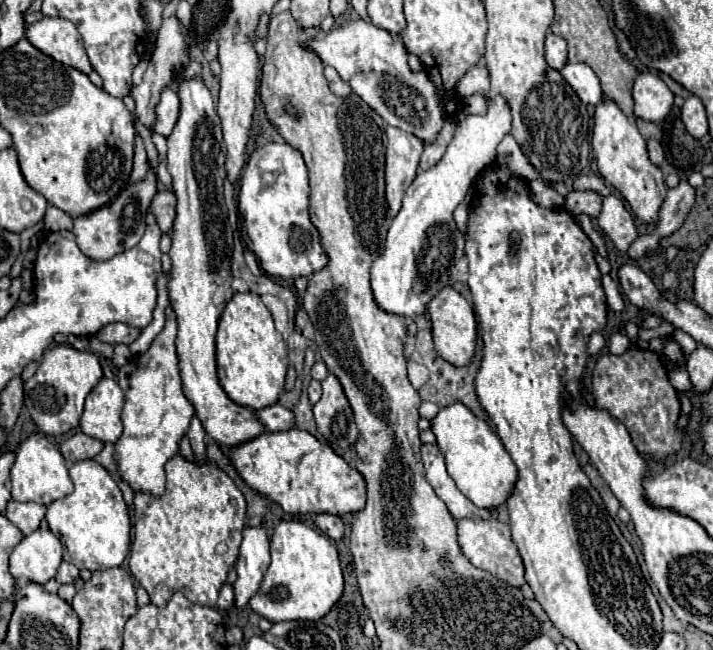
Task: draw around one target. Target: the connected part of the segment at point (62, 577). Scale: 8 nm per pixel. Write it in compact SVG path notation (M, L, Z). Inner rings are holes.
M62 561L60 569L58 569L58 575L56 575L56 581L58 581L58 583L74 583L78 577L80 577L78 567L74 567L74 565L68 563L68 561Z

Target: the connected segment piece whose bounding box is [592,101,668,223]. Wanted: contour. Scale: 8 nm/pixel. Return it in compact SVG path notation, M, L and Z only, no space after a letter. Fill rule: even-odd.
M602 101L596 105L592 149L596 155L600 175L608 185L612 185L622 193L622 197L630 203L636 217L642 223L658 221L658 211L668 190L662 171L650 163L646 151L646 139L640 135L636 125L622 113L622 109L614 101Z

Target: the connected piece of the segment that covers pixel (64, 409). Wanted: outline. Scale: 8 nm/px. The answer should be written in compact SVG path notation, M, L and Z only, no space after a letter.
M52 345L44 351L44 359L34 373L24 383L24 403L30 417L46 435L64 435L78 427L84 399L102 379L102 369L94 353L78 351L70 345Z

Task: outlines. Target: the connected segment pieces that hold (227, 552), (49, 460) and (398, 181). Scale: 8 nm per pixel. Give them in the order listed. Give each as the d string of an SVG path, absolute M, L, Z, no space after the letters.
M180 455L166 465L166 493L152 497L136 493L134 497L134 541L130 551L130 573L148 591L150 603L164 607L174 591L186 591L184 595L198 605L214 607L220 587L224 585L230 567L236 563L238 547L242 541L242 529L246 525L246 501L234 481L212 465L198 465L196 461L184 461Z
M30 435L20 443L16 451L16 461L12 465L12 499L16 501L34 501L40 505L50 505L56 499L62 499L74 491L74 485L68 475L68 465L56 445L52 445L44 435Z
M396 127L386 129L386 199L388 217L396 217L402 207L402 197L416 177L416 167L422 157L424 143L416 135L404 135Z

